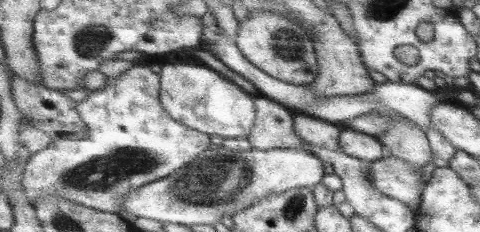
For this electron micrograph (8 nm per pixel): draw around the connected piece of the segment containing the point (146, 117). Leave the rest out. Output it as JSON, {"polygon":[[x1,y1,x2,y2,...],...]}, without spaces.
{"polygon":[[138,64,138,66,132,65,132,67,123,73,120,73,117,77,108,76,106,87,100,90,91,91,88,97,78,101,78,112,80,112,84,122,88,124,88,128,90,128,90,138,88,138,88,140,80,139,78,141,63,140,59,143,53,142,49,148,41,150,40,153,36,153,30,158,31,160,27,165,22,185,24,185,24,189,26,189,26,195,28,195,32,205,35,205,36,201,38,201,38,197,42,195,58,195,84,206,95,208,96,210,118,213,122,210,122,201,124,201,124,197,128,197,128,192,138,189,145,184,157,181,158,179,169,177,173,173,177,173,178,170,181,170,192,162,195,162,202,153,213,146,210,142,211,134,202,132,194,127,186,126,185,123,175,119,173,115,165,109,165,106,161,101,161,73,154,72,150,66,140,66,140,64]]}

